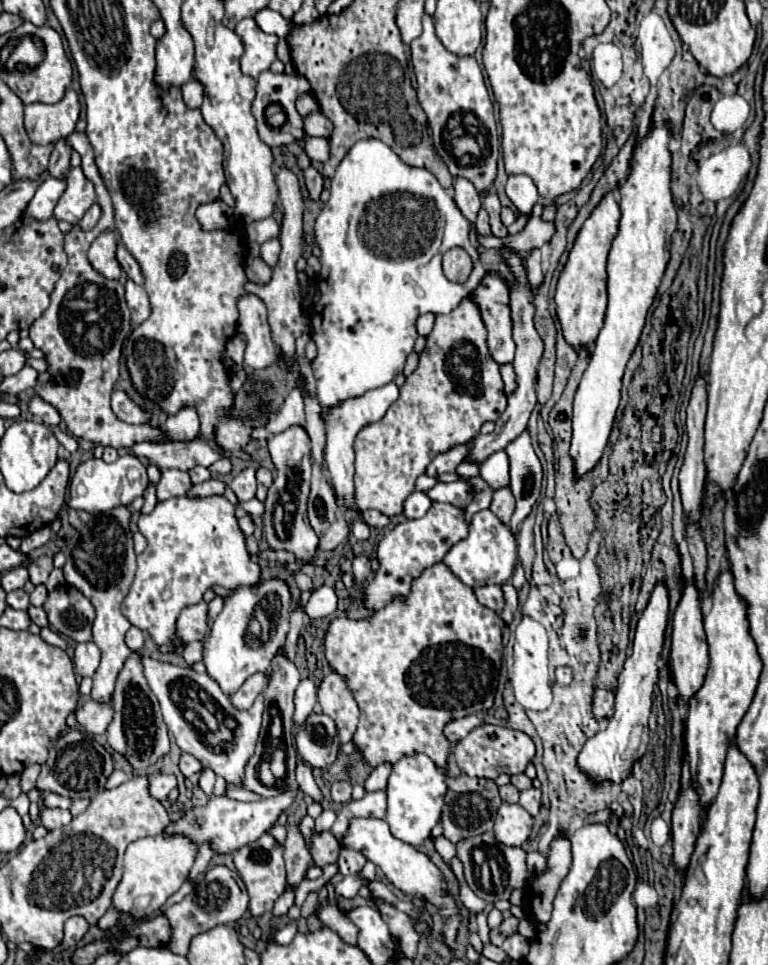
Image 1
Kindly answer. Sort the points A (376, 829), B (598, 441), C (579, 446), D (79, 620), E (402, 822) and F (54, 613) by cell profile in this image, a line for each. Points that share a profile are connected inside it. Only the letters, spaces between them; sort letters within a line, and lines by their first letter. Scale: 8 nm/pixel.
A
B C
D F
E

